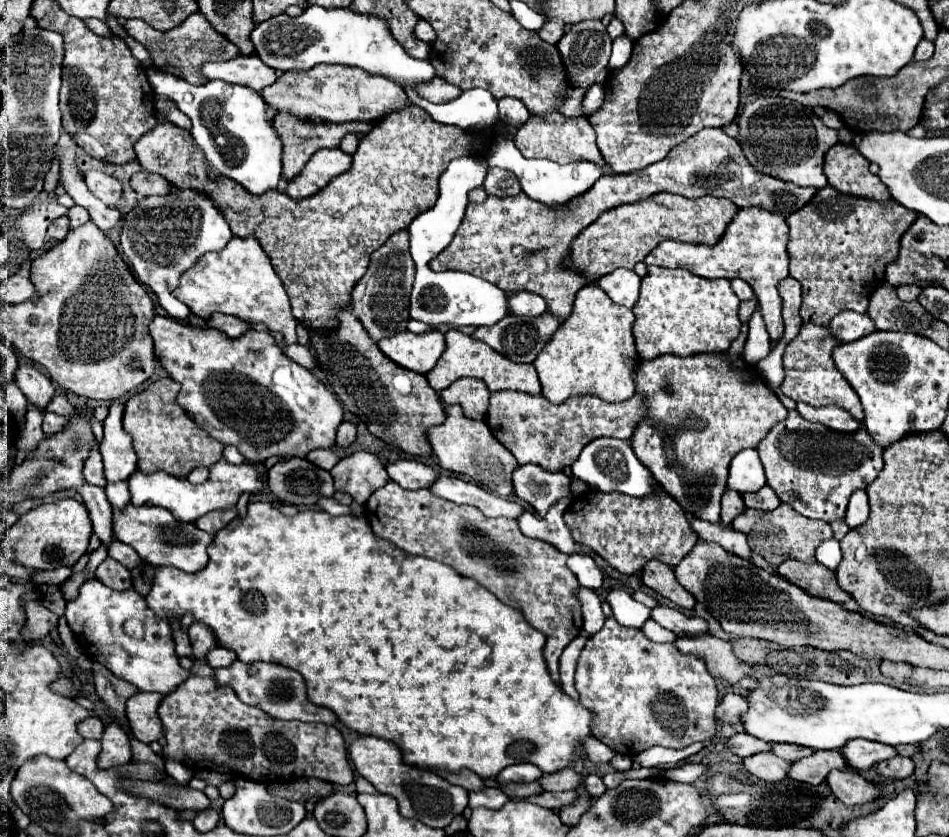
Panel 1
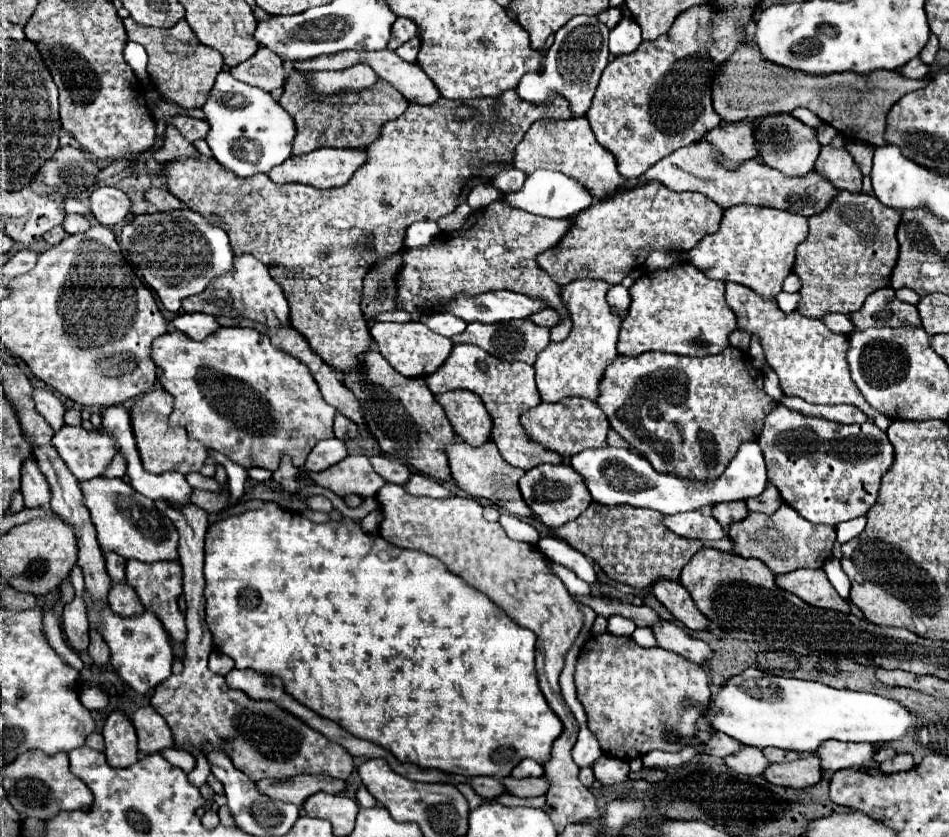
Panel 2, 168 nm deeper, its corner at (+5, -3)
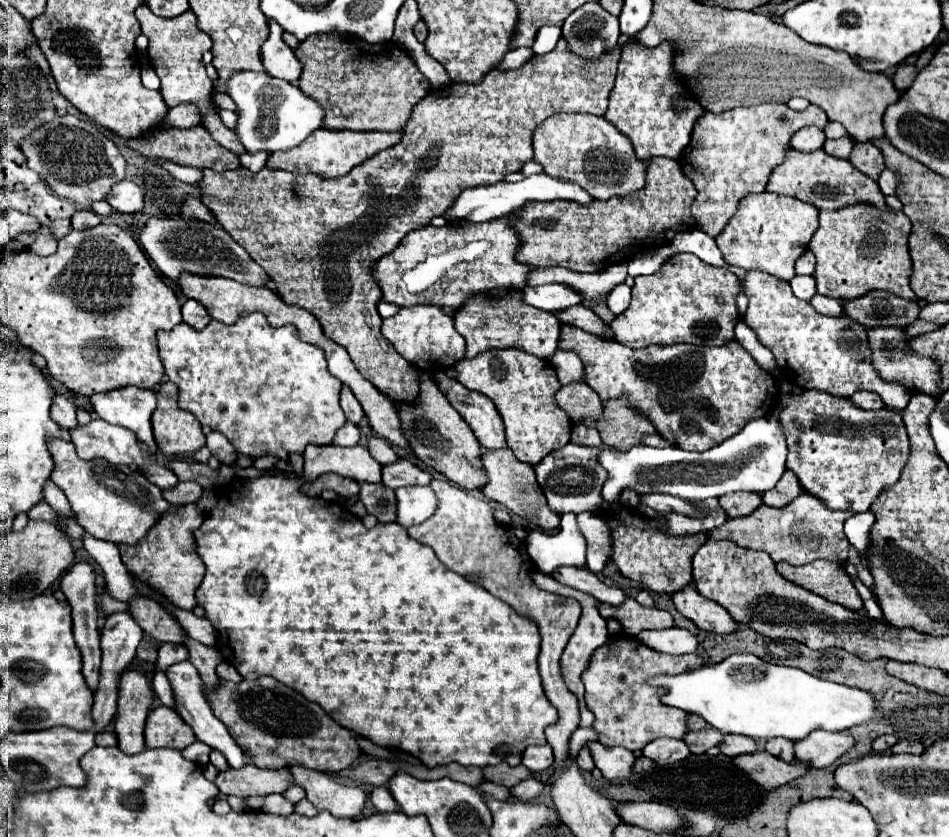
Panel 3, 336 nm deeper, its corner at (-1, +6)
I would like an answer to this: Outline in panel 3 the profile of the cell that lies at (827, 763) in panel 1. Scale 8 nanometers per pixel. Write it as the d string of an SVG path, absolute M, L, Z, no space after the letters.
M755 752L755 754L741 754L733 758L733 766L749 776L749 780L763 790L775 790L793 778L799 778L809 770L807 762L787 764L769 752Z

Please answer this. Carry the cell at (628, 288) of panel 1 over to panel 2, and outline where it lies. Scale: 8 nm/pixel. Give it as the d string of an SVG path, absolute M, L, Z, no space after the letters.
M613 285L609 291L607 291L607 301L611 307L619 309L619 311L627 311L629 305L631 305L631 297L629 297L629 291L627 287L623 285Z

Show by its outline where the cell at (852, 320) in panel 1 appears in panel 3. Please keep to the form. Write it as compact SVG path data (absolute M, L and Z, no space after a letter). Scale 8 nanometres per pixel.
M815 294L809 304L811 304L819 314L827 314L827 316L841 316L841 314L843 314L841 302L839 302L839 300L833 300L833 298L825 298L823 294Z

